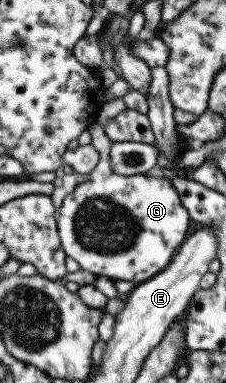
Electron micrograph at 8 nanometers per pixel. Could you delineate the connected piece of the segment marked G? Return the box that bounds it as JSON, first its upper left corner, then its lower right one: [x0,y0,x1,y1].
[56,121,189,283]

